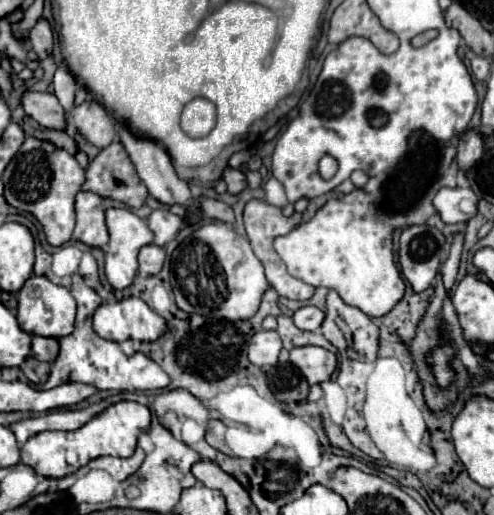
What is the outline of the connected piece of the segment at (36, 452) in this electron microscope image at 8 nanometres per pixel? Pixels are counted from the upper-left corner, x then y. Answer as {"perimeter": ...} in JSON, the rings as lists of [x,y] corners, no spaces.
{"perimeter":[[[121,400],[99,412],[95,418],[91,418],[87,424],[83,424],[77,430],[69,430],[69,432],[53,430],[53,432],[39,432],[31,436],[21,446],[21,462],[31,466],[39,476],[63,478],[77,472],[89,460],[99,456],[121,456],[121,458],[131,456],[137,446],[137,436],[145,432],[149,424],[151,424],[151,412],[147,406],[139,402]]]}

